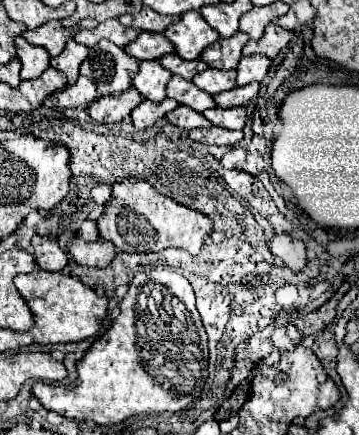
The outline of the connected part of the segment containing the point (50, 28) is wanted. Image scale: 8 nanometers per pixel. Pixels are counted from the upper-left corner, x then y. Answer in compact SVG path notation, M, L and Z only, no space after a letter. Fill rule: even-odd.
M49 21L47 25L41 25L39 29L25 31L23 37L31 45L47 49L51 57L57 57L65 49L65 43L73 37L73 27L67 29L61 25L61 21Z

